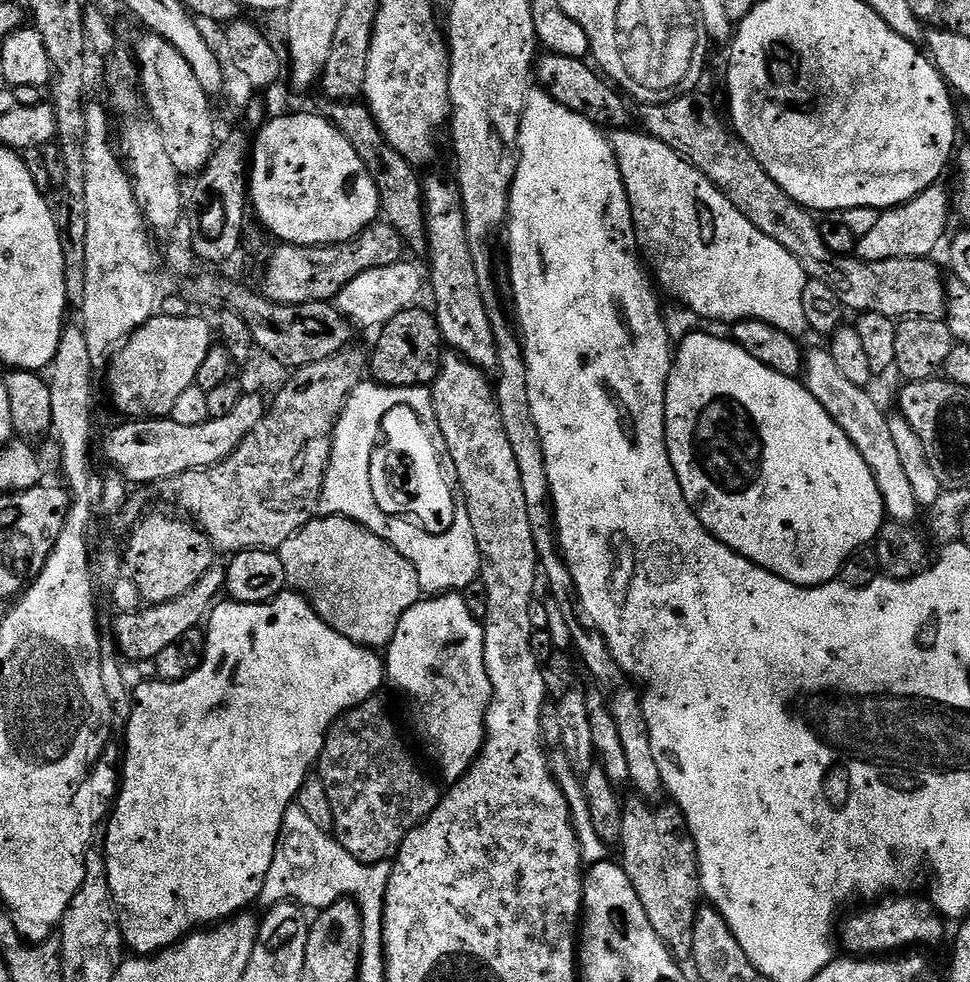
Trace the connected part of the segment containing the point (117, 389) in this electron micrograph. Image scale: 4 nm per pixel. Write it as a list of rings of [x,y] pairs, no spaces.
[[[152,315],[141,328],[129,336],[116,349],[107,369],[108,392],[112,395],[112,404],[128,418],[168,418],[177,401],[186,388],[195,385],[198,370],[202,370],[202,362],[206,362],[206,354],[210,354],[214,343],[212,328],[200,316]]]

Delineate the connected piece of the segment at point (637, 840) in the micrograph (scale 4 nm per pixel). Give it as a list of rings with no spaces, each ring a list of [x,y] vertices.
[[[635,798],[623,805],[624,817],[622,818],[622,838],[619,851],[624,851],[622,867],[630,878],[634,890],[638,894],[638,902],[642,902],[642,910],[646,910],[646,918],[650,918],[650,926],[654,926],[654,934],[662,940],[666,950],[678,962],[689,959],[694,950],[694,922],[696,910],[702,900],[700,890],[700,864],[696,861],[696,847],[684,826],[684,816],[679,808],[665,802],[661,808],[651,808],[649,801],[644,798]]]

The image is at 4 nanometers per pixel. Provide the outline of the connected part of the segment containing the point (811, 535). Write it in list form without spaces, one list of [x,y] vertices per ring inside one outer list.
[[[694,331],[685,340],[679,341],[666,386],[666,446],[686,502],[714,539],[721,540],[731,552],[737,552],[751,564],[756,564],[799,588],[817,588],[820,584],[833,583],[839,577],[846,558],[850,558],[850,554],[860,548],[871,545],[880,533],[880,527],[886,523],[882,494],[874,482],[870,466],[866,466],[854,442],[846,438],[842,426],[838,426],[838,422],[834,422],[834,418],[826,414],[818,398],[814,398],[814,394],[810,394],[810,390],[799,379],[778,374],[770,370],[770,366],[762,366],[758,358],[750,358],[750,354],[746,354],[746,350],[739,348],[731,338],[724,337],[723,340],[720,336],[711,336],[704,331]]]

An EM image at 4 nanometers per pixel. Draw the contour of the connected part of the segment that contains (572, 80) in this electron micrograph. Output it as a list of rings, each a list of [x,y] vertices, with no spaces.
[[[544,54],[535,61],[534,76],[535,79],[540,79],[539,87],[543,91],[562,106],[574,110],[574,114],[582,114],[591,124],[609,124],[609,129],[619,130],[633,123],[632,108],[623,100],[625,97],[603,75],[598,74],[597,69],[587,59],[575,60]]]

